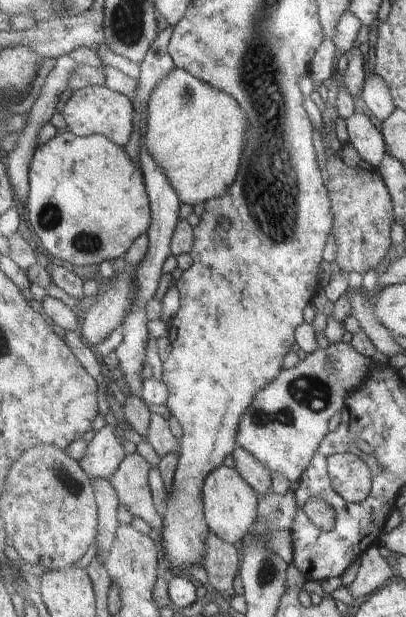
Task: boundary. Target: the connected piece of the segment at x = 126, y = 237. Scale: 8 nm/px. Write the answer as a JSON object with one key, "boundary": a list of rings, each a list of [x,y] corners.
{"boundary":[[[72,131],[40,143],[34,153],[29,173],[30,196],[27,224],[39,238],[46,252],[74,266],[96,266],[115,258],[124,258],[140,235],[148,234],[152,209],[145,176],[125,147],[104,135],[79,137]]]}

